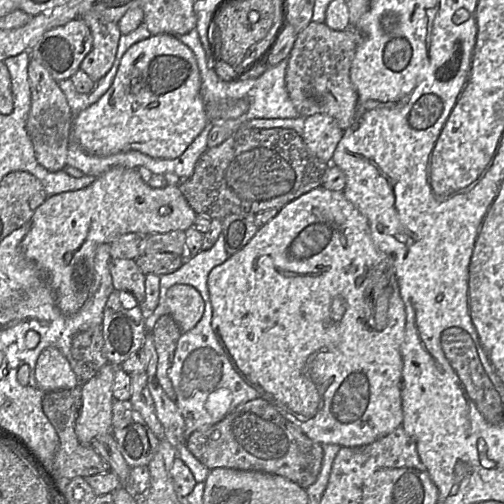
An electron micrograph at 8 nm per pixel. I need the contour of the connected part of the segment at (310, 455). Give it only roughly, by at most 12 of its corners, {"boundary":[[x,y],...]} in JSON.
{"boundary":[[261,398],[194,431],[209,470],[263,471],[304,489],[321,444]]}

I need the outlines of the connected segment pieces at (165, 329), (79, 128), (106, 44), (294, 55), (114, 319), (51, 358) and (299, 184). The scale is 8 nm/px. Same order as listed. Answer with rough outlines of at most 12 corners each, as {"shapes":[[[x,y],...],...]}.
{"shapes":[[[169,314],[151,332],[158,356],[156,378],[167,396],[168,376],[181,329]],[[151,35],[74,115],[98,156],[176,158],[246,99],[204,104],[191,49]],[[96,13],[81,19],[93,44],[80,70],[97,82],[111,69],[122,33]],[[310,22],[287,58],[299,116],[344,131],[358,101],[350,68],[361,34]],[[114,290],[103,310],[103,354],[121,365],[144,344],[141,307]],[[41,352],[33,373],[45,393],[80,385],[67,358]],[[240,128],[178,187],[197,215],[281,209],[331,165],[293,129]]]}

